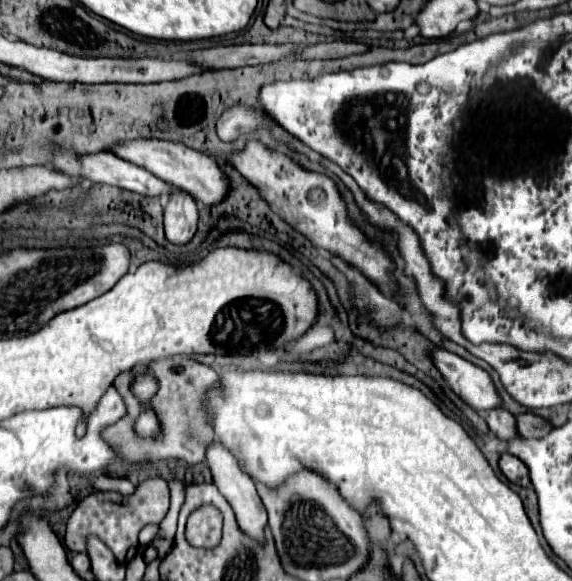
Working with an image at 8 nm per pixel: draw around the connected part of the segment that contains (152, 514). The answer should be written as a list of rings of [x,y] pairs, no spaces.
[[[159,476],[145,480],[137,486],[133,496],[121,498],[121,500],[107,498],[105,492],[95,492],[87,496],[83,502],[79,502],[79,506],[75,508],[75,512],[67,522],[69,546],[73,540],[85,542],[89,536],[97,536],[105,546],[113,550],[119,562],[127,562],[137,554],[137,548],[139,548],[139,540],[135,538],[139,536],[137,528],[143,528],[147,524],[159,524],[165,518],[167,510],[169,510],[169,488],[167,488],[167,482]]]

